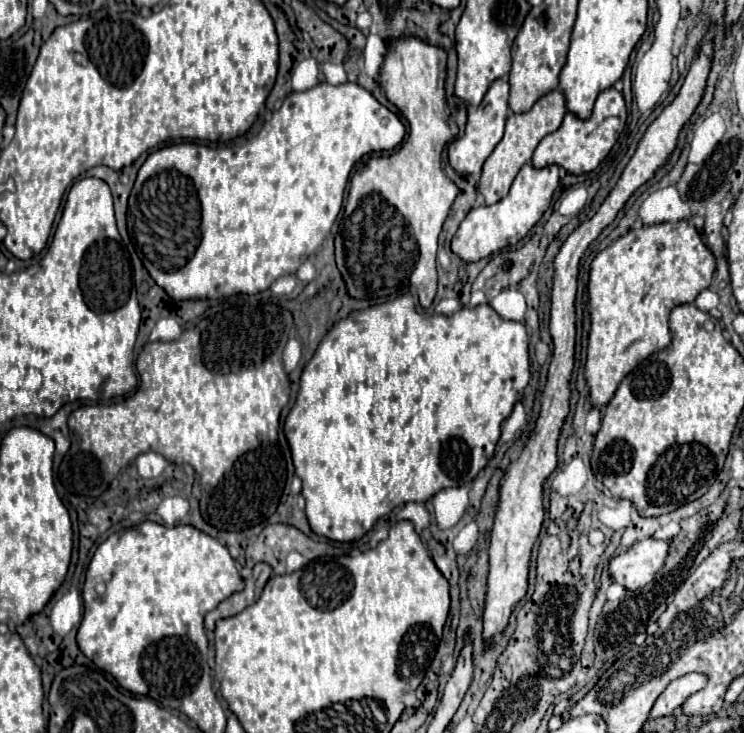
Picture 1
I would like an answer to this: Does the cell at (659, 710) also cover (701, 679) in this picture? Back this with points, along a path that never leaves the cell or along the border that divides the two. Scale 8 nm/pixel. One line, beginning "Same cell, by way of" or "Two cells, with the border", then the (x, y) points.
Same cell, by way of (667, 711), (670, 707)

